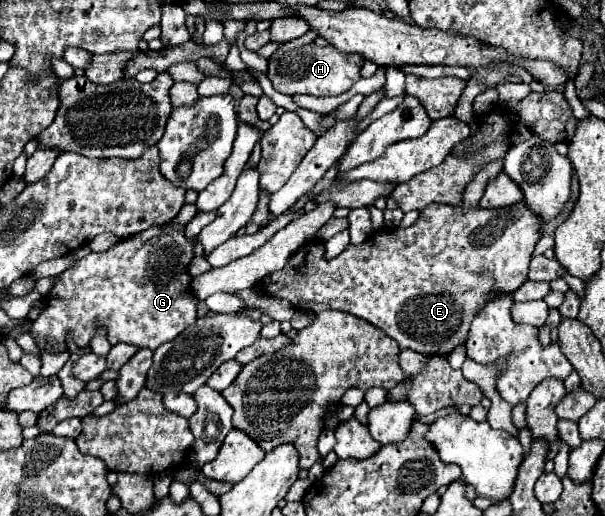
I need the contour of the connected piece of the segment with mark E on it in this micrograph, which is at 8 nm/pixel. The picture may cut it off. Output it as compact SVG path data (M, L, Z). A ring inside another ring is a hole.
M522 200L518 204L512 204L512 206L506 206L506 208L490 208L490 210L482 210L478 208L476 212L452 212L446 204L428 204L424 210L420 210L420 216L418 220L408 226L408 228L380 228L378 232L374 232L366 242L362 244L348 244L336 258L324 258L326 254L326 242L322 240L312 240L308 244L304 244L302 248L298 248L286 262L286 266L278 272L272 272L268 276L264 276L262 280L258 280L256 284L262 288L262 292L266 296L276 296L276 298L288 298L292 302L294 308L298 310L312 310L312 312L322 312L322 310L342 310L342 312L348 312L352 316L358 316L358 318L364 318L368 320L370 324L374 324L376 328L380 328L384 334L388 334L392 340L398 342L398 346L404 350L404 348L410 348L414 352L420 352L420 354L430 354L430 352L440 352L440 354L448 354L452 348L456 348L460 342L466 340L466 334L468 334L468 324L472 322L472 316L476 316L476 312L484 306L484 300L488 300L486 296L490 292L502 292L502 284L496 286L494 278L498 278L500 282L504 280L504 292L514 292L516 288L520 288L520 284L524 284L526 280L526 274L528 274L528 264L530 264L530 258L532 258L532 252L534 252L534 246L536 242L542 238L542 226L540 226L540 216Z

